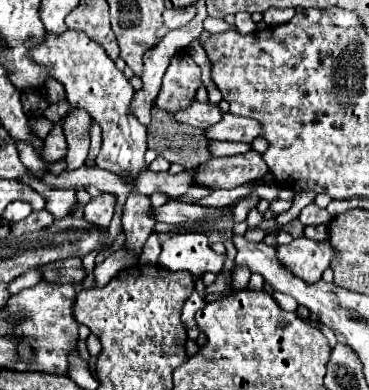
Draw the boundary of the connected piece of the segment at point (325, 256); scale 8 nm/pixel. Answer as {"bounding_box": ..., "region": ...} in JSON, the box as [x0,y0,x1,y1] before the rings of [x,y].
{"bounding_box":[276,237,334,285],"region":[[[306,237],[294,239],[288,245],[276,247],[278,261],[298,279],[312,285],[320,281],[324,269],[330,265],[334,251],[330,249],[330,241],[310,241]]]}

